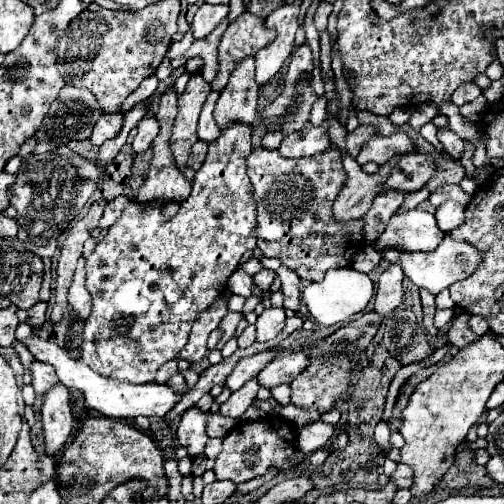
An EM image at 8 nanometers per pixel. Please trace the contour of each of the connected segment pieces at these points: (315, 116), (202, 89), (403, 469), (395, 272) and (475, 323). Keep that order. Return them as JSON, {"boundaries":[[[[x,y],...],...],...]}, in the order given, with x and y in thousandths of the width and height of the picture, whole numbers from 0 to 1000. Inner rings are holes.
{"boundaries":[[[[637,190],[637,194],[629,194],[625,206],[621,206],[621,218],[617,218],[617,246],[641,246],[645,222],[649,222],[649,198],[645,198],[645,190]]],[[[379,147],[367,183],[355,190],[355,214],[351,214],[351,230],[335,274],[335,294],[343,302],[351,333],[371,333],[379,290],[395,278],[391,238],[415,183],[419,183],[419,171],[403,159],[403,151]]],[[[788,921],[788,933],[772,944],[772,956],[788,960],[788,968],[815,968],[815,960],[819,960],[815,929],[804,921]]],[[[776,520],[772,532],[752,552],[752,571],[748,571],[744,607],[740,607],[740,615],[748,615],[756,627],[764,627],[796,607],[796,595],[800,595],[796,556],[800,556],[796,524]]],[[[935,627],[931,651],[935,651],[946,667],[958,667],[958,663],[970,659],[970,643],[966,643],[966,635],[958,635],[954,627]]]]}

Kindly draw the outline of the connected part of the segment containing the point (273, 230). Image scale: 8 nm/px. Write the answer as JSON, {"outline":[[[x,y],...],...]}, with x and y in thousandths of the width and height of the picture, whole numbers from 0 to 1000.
{"outline":[[[514,290],[502,294],[490,310],[490,345],[502,367],[502,389],[510,405],[510,488],[530,512],[554,512],[565,528],[589,540],[593,552],[637,560],[649,536],[685,532],[696,520],[700,496],[712,496],[720,488],[720,437],[696,437],[677,444],[661,440],[657,433],[661,397],[669,393],[688,353],[677,321],[677,302],[669,294],[657,294],[613,313],[562,313],[550,298]]]}

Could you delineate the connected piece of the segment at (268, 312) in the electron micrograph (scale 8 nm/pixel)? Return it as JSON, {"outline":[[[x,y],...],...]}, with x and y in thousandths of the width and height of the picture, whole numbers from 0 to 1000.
{"outline":[[[526,611],[510,631],[510,675],[530,679],[542,675],[565,647],[565,611]]]}

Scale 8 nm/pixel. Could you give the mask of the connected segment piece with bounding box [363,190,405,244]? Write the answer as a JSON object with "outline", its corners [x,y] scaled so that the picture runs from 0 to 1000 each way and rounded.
{"outline":[[[772,377],[764,385],[744,389],[736,413],[720,429],[720,437],[724,437],[724,460],[720,460],[724,480],[740,484],[740,476],[748,476],[748,468],[756,468],[756,460],[772,444],[772,433],[780,429],[780,421],[788,421],[788,413],[796,409],[800,393],[804,393],[804,385],[792,377]]]}

